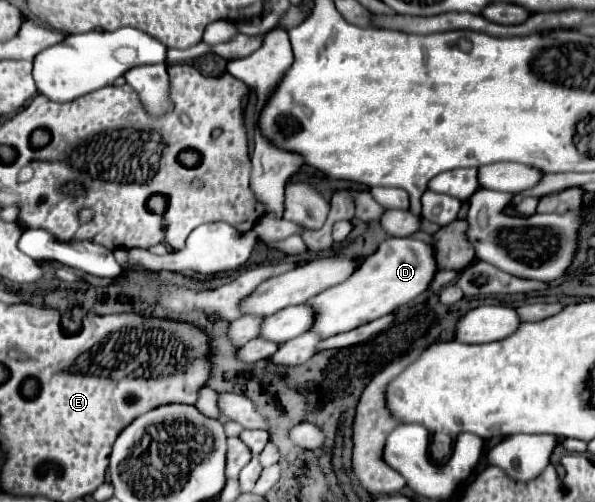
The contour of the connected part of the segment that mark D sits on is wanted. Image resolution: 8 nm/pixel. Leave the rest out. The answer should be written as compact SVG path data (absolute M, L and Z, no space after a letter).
M387 238L371 256L363 260L361 268L349 280L327 288L307 302L317 312L313 332L329 338L333 334L353 330L361 324L391 314L395 308L405 306L419 294L423 294L429 288L435 272L437 260L435 250L429 242L421 242L415 238Z

